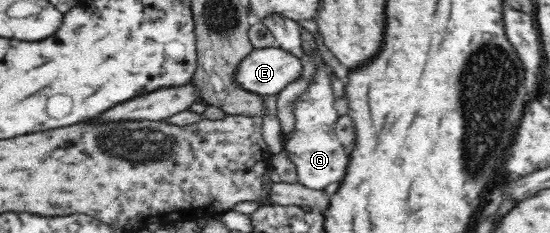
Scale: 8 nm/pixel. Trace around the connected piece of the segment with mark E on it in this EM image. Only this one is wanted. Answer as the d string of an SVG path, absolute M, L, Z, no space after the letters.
M281 48L253 49L235 68L233 81L246 92L263 98L277 95L301 76L299 57Z

